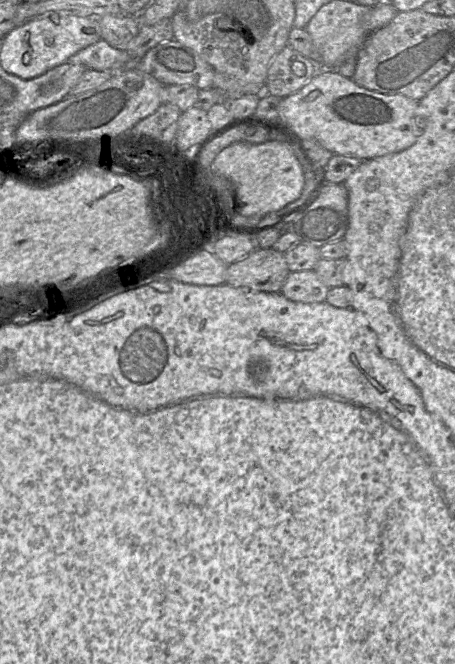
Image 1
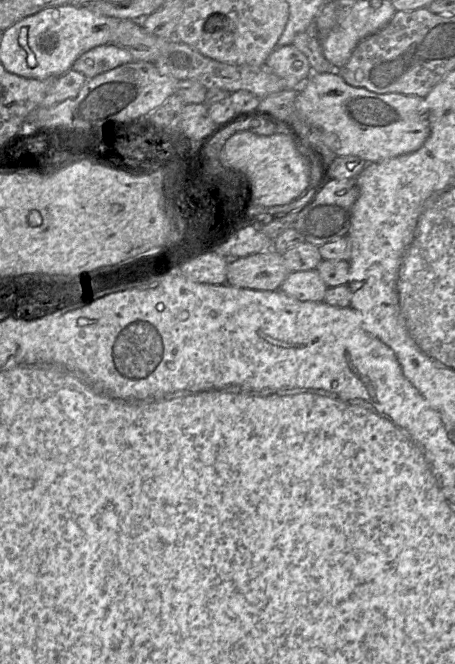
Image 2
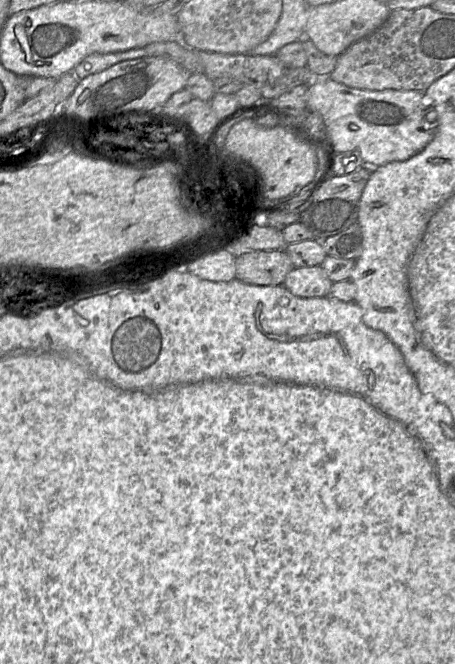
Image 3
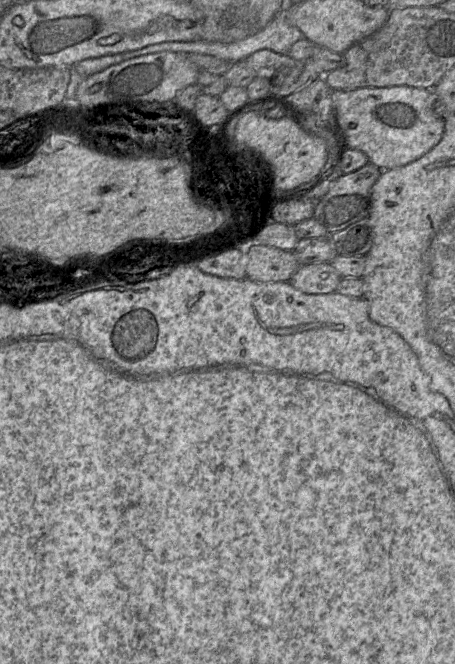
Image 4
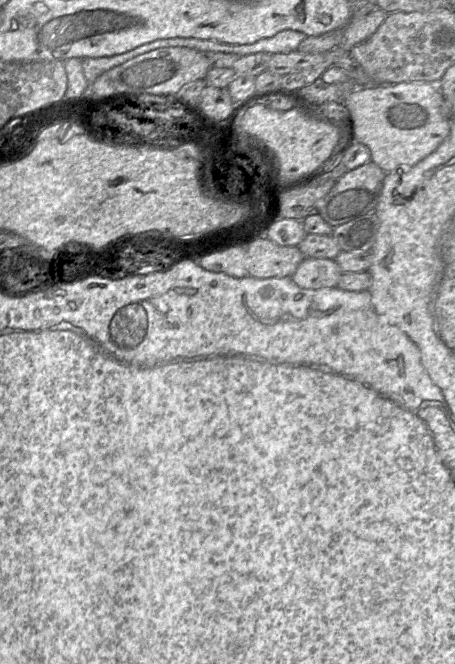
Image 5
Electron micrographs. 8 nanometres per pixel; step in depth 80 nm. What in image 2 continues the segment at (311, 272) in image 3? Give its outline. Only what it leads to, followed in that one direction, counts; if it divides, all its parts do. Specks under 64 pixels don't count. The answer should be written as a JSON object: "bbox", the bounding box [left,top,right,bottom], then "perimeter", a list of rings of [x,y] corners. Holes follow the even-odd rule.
{"bbox":[280,269,328,302],"perimeter":[[[316,269],[291,272],[280,290],[286,295],[300,301],[322,302],[328,286]]]}

